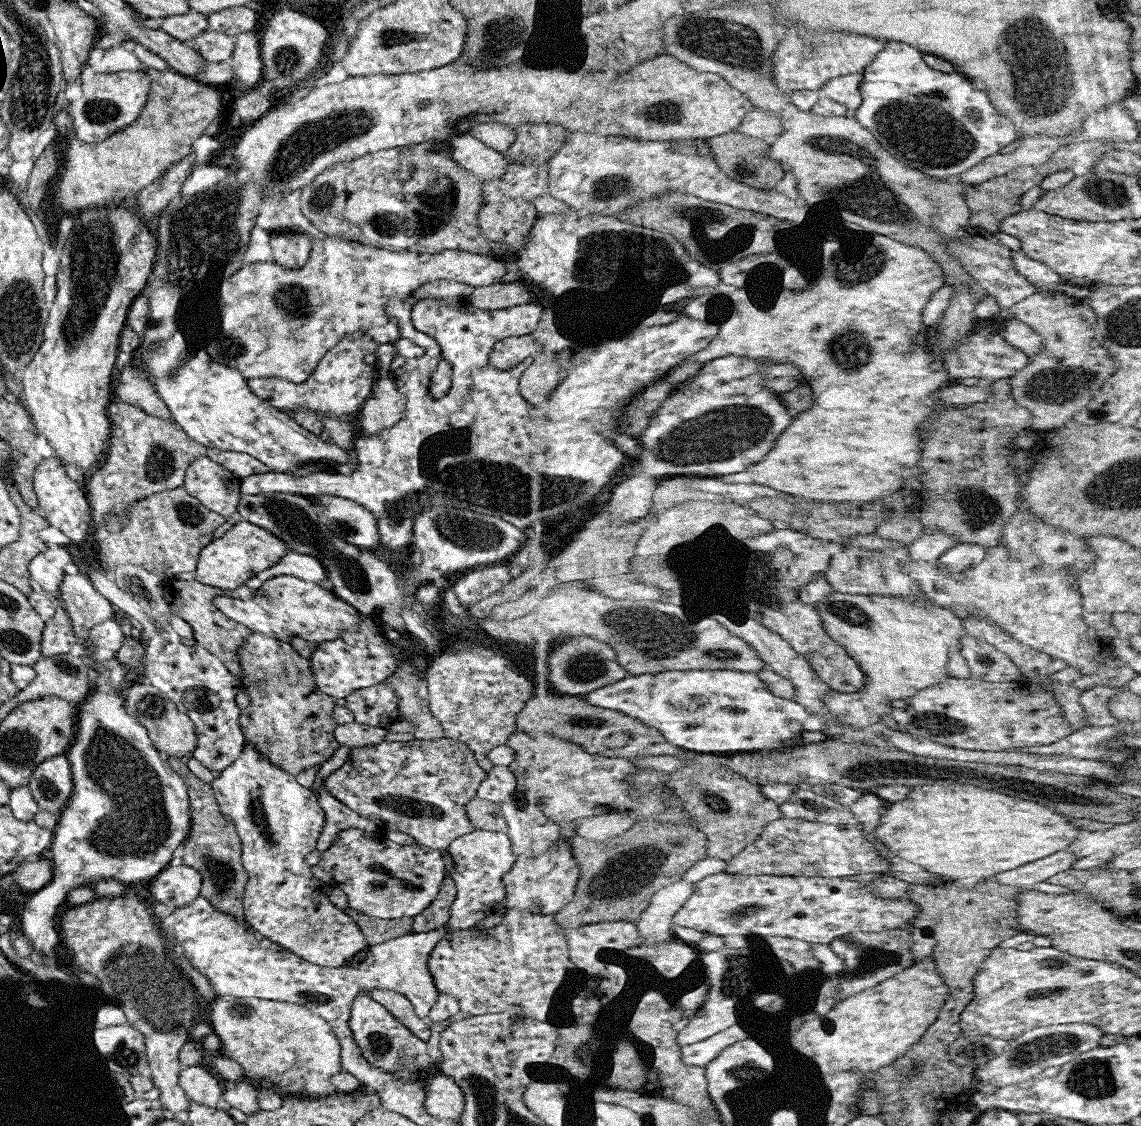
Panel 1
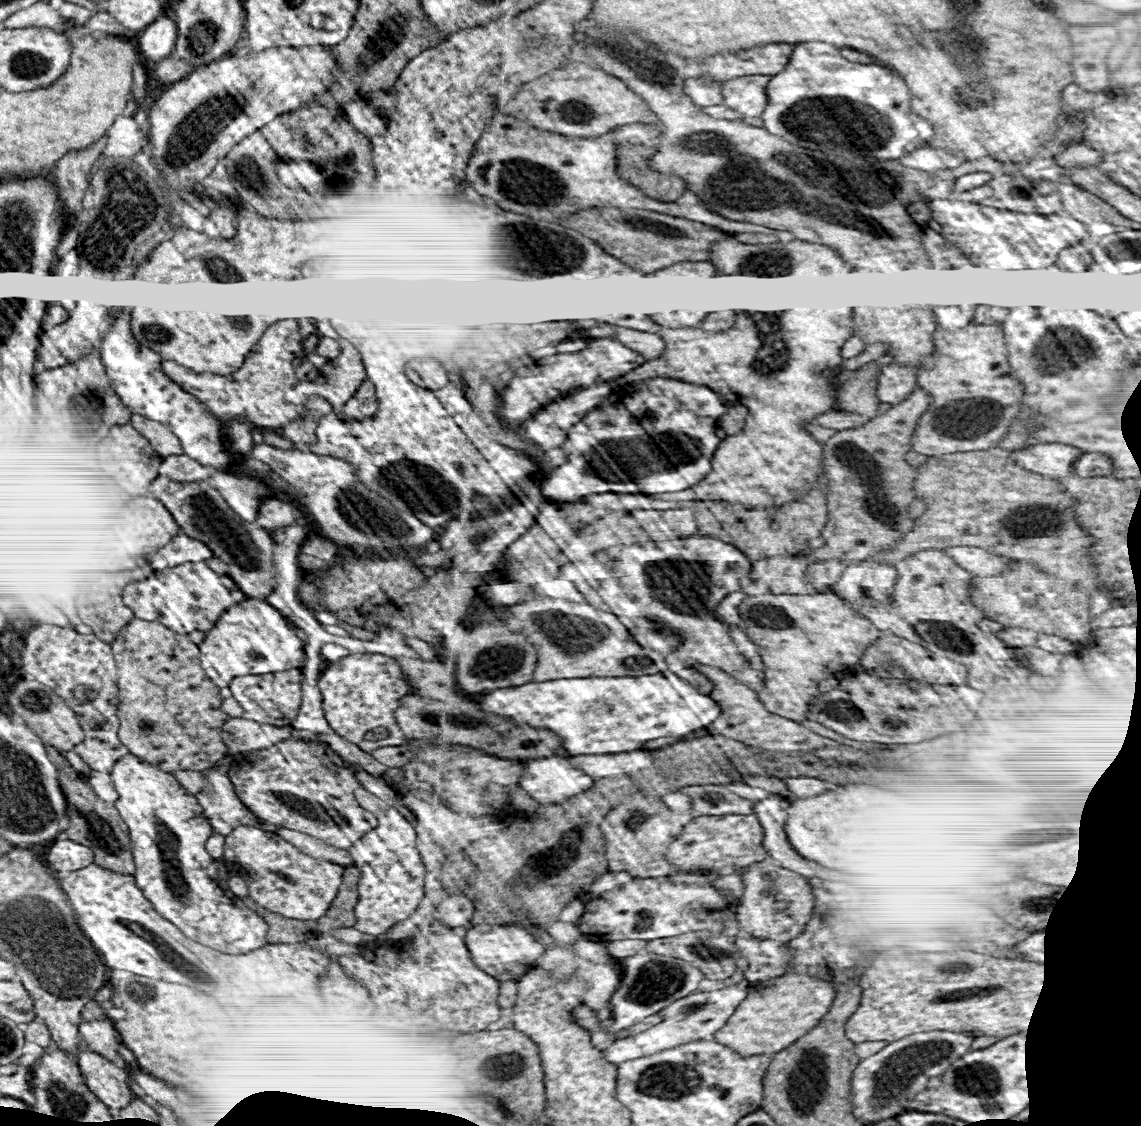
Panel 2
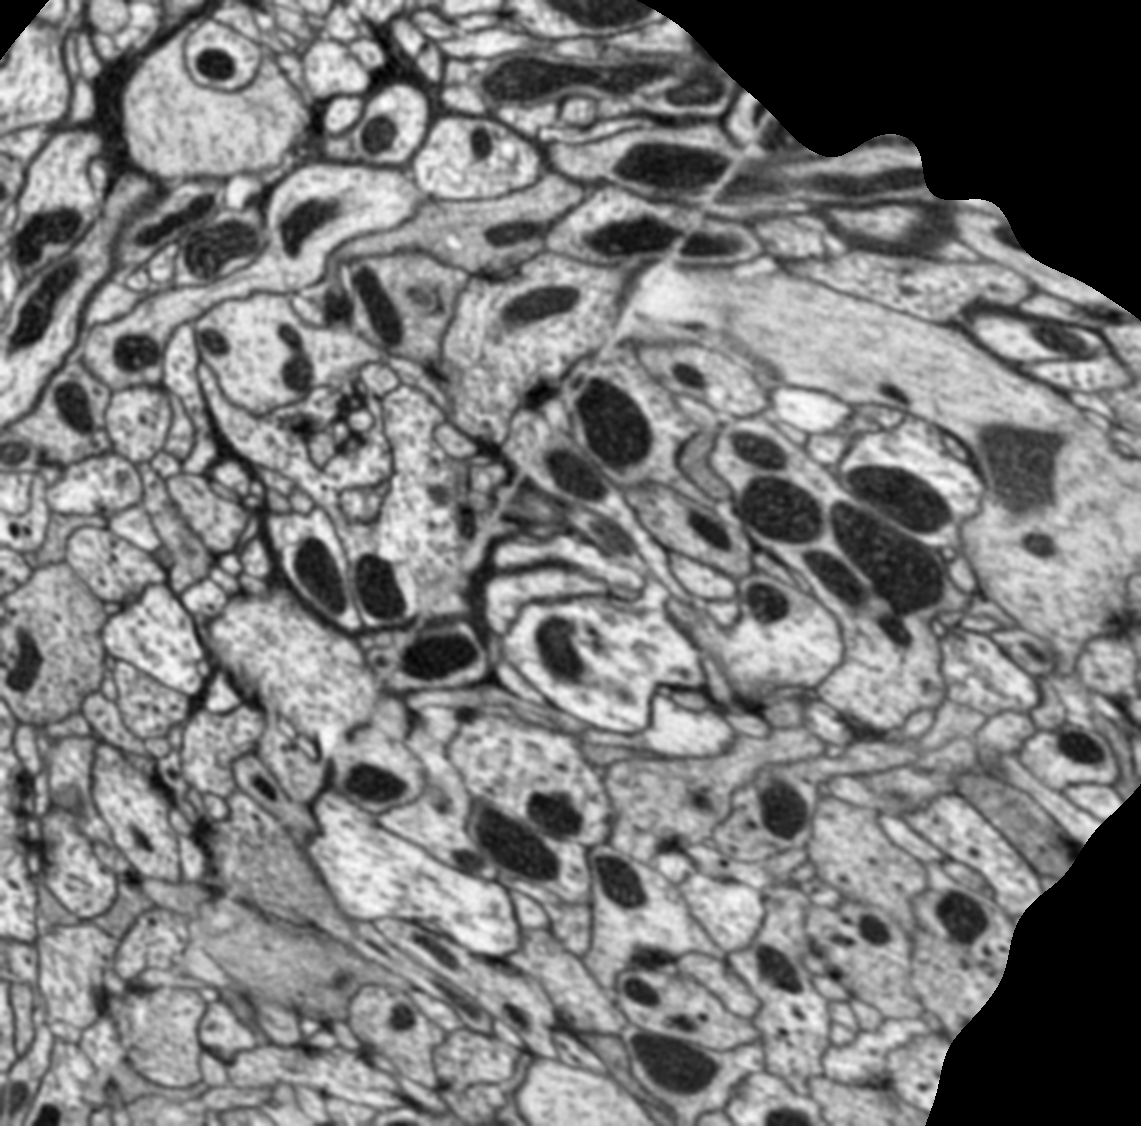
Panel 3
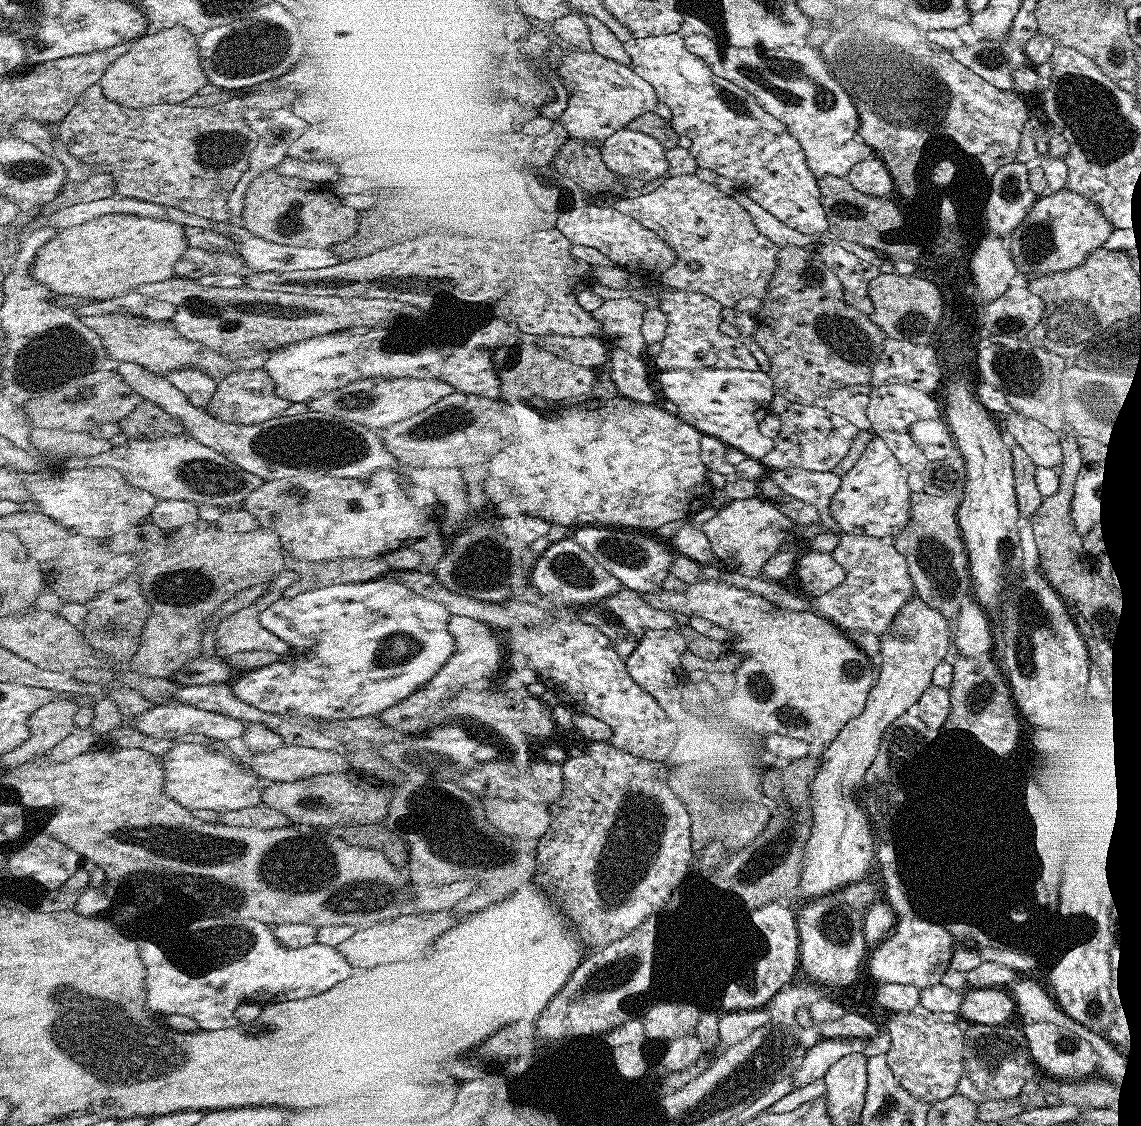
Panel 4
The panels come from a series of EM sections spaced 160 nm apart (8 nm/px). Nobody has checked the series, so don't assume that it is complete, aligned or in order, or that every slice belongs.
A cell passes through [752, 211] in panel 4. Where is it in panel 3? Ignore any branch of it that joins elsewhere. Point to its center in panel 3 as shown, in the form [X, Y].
[24, 742]

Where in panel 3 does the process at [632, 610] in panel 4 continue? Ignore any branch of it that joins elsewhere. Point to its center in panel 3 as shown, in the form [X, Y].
[361, 505]

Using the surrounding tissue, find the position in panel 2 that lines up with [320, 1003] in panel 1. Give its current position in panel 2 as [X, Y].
[222, 989]

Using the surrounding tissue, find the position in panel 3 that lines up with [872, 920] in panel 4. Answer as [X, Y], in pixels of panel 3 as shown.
[335, 131]

